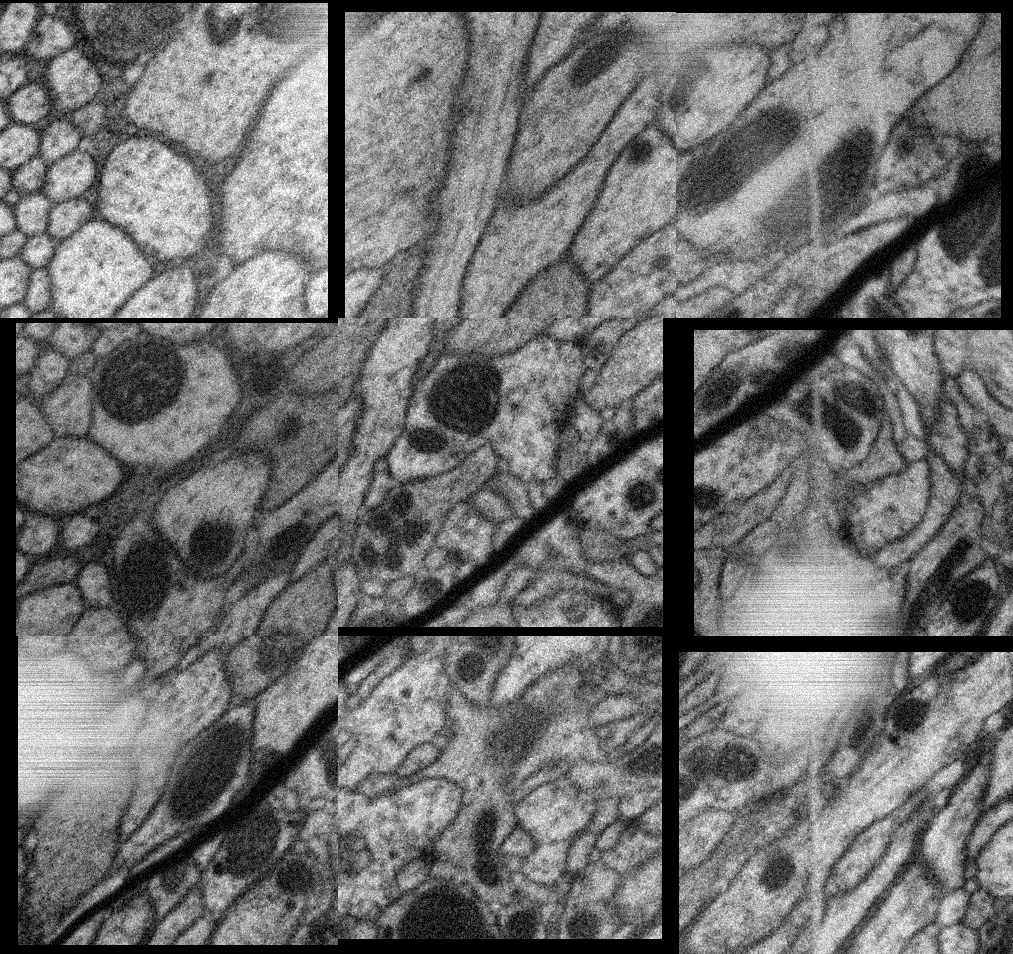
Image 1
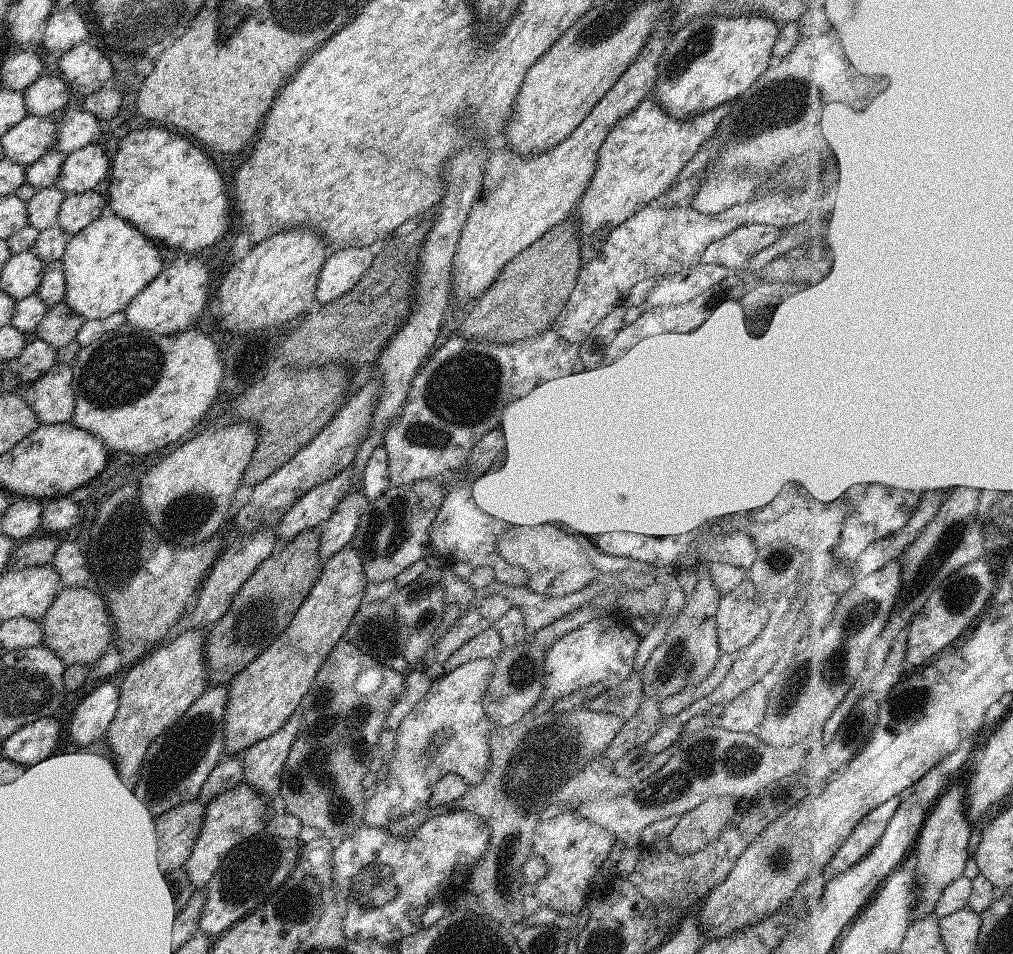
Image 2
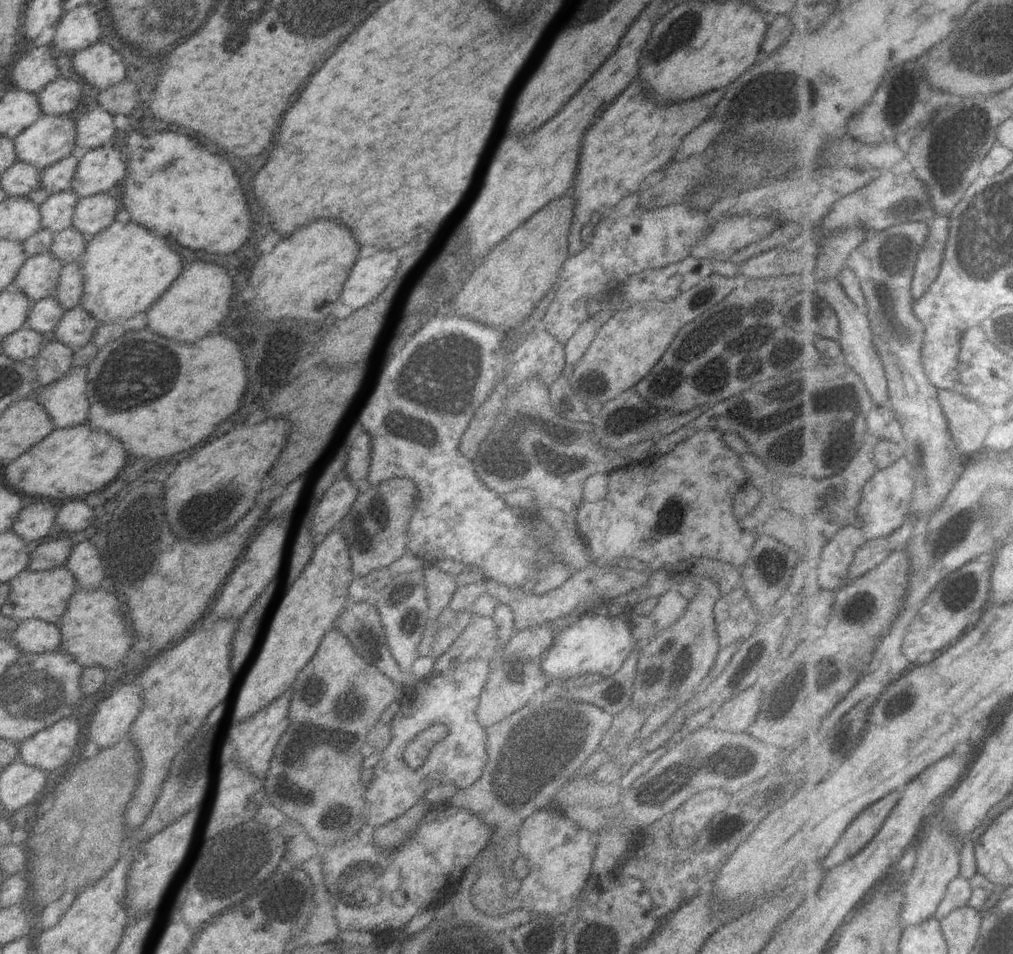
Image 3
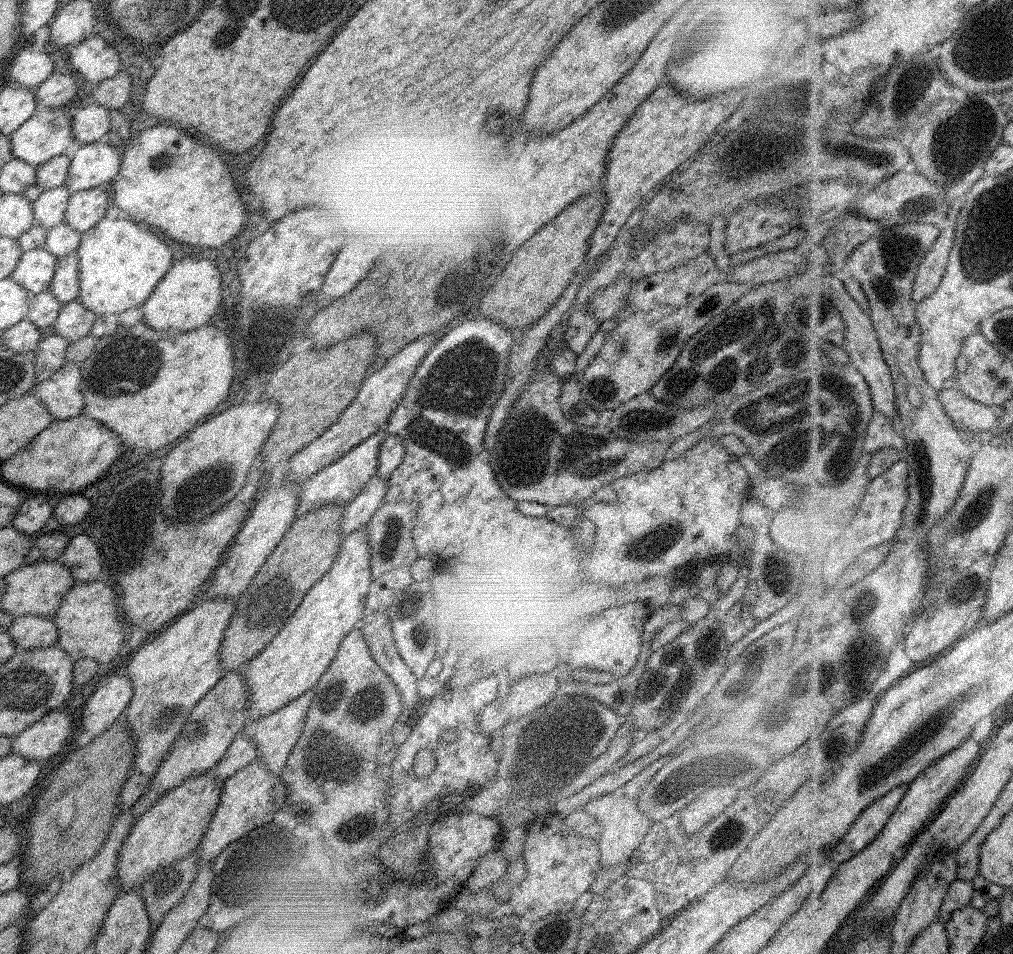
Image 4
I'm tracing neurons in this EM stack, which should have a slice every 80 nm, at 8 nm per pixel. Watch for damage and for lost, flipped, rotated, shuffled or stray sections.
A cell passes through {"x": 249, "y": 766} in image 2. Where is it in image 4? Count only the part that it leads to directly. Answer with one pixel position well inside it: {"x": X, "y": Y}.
{"x": 276, "y": 736}

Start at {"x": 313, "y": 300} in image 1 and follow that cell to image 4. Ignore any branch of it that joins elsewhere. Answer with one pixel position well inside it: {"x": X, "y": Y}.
{"x": 360, "y": 254}

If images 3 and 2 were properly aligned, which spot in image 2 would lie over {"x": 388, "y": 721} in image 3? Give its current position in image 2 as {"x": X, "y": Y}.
{"x": 399, "y": 726}

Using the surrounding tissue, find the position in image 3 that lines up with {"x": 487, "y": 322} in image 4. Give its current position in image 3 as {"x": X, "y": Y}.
{"x": 468, "y": 314}

